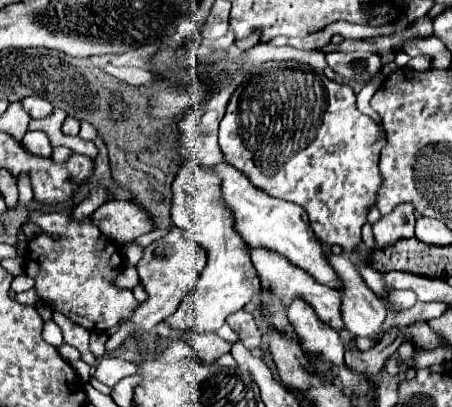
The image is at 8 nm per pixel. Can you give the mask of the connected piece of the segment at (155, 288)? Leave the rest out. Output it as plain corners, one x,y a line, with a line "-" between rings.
176,225
170,227
168,235
154,241
152,245
148,245
144,249
142,259
136,263
136,271
138,271
140,283
142,283
148,299
144,303
138,303
138,307
134,307
134,313
128,319
128,323
122,323
122,327
114,335
108,337
108,341
104,343
106,353
116,351
126,339
134,337
140,331
150,333
160,321
170,317
176,311
178,303
182,301
182,295
186,295
186,291
190,291
190,287
194,287
198,275
202,275
206,263
208,263
208,253
198,243
194,243
186,235
186,231
178,229

